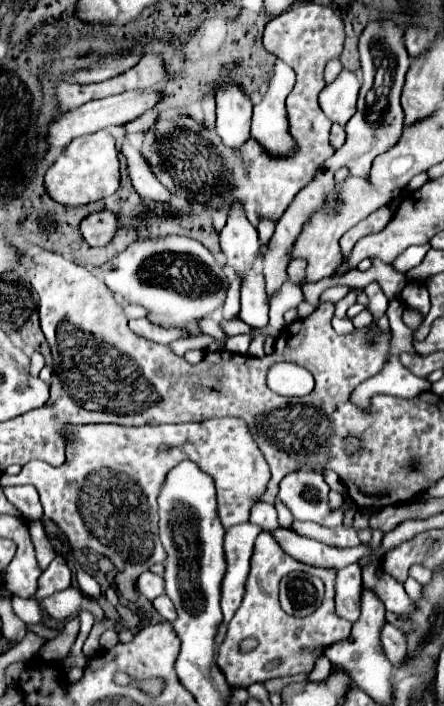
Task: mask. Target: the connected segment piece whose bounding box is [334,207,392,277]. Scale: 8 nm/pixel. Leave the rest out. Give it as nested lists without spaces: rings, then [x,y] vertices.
[[[382,207],[382,209],[374,211],[372,215],[368,215],[364,221],[360,221],[356,227],[352,227],[346,235],[342,235],[342,239],[340,239],[340,247],[342,247],[342,255],[344,255],[344,259],[342,259],[340,267],[336,269],[336,273],[334,273],[336,277],[348,273],[348,255],[350,255],[352,247],[356,245],[356,241],[362,239],[362,237],[366,237],[366,235],[370,235],[370,233],[378,233],[378,231],[382,231],[390,219],[392,219],[390,207]]]

